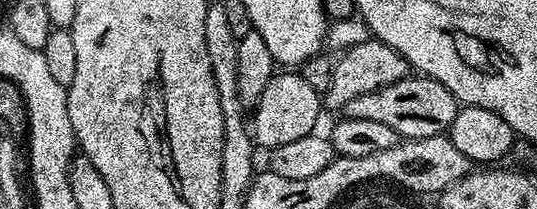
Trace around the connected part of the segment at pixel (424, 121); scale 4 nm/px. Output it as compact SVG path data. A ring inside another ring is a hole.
M407 76L389 86L355 96L342 109L343 117L354 120L378 120L394 128L397 136L404 140L429 138L439 134L447 135L448 129L454 124L454 116L458 103L436 78L423 76ZM416 77L416 78L414 78Z

